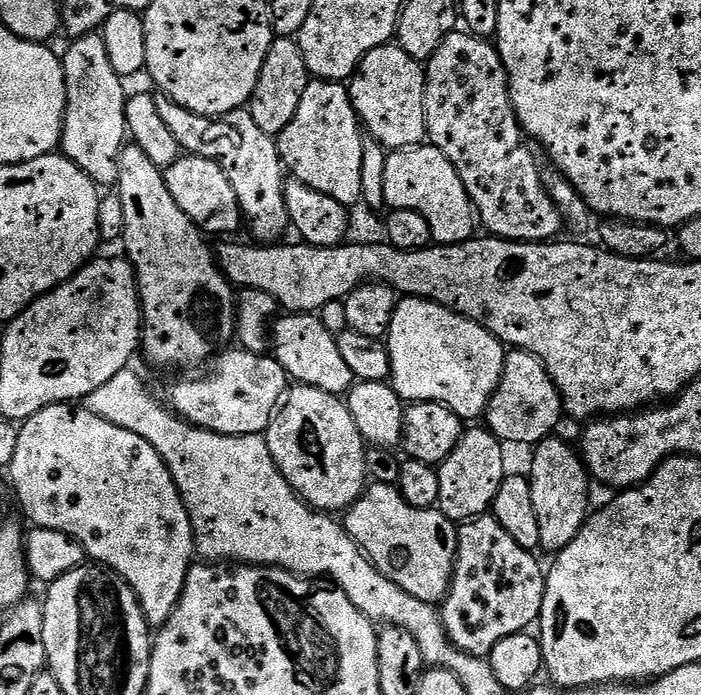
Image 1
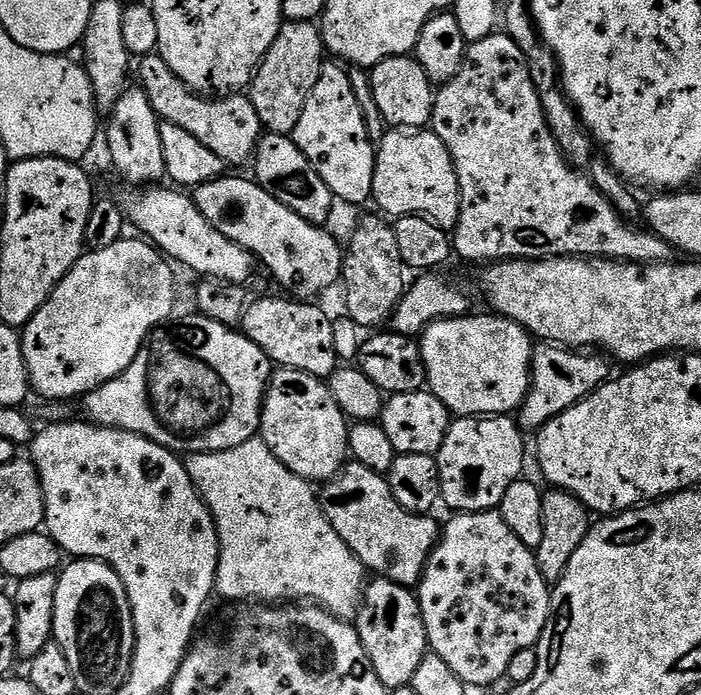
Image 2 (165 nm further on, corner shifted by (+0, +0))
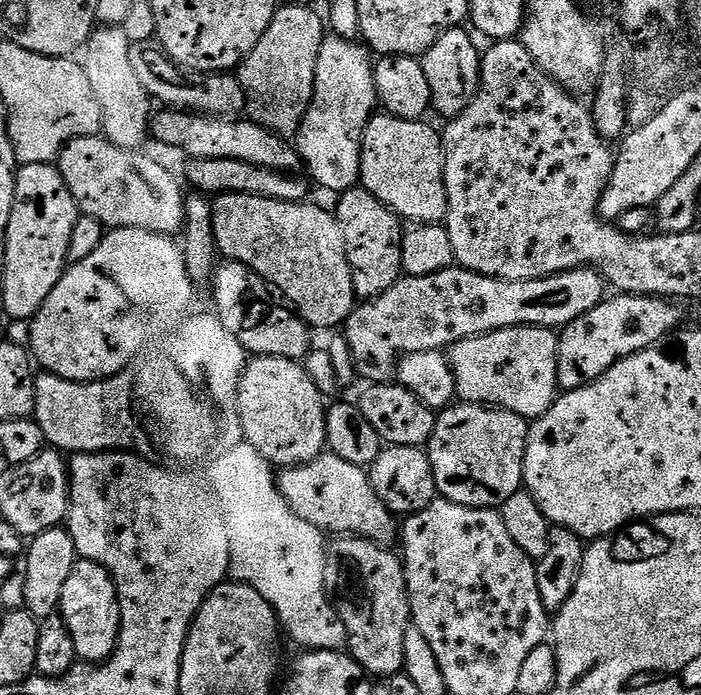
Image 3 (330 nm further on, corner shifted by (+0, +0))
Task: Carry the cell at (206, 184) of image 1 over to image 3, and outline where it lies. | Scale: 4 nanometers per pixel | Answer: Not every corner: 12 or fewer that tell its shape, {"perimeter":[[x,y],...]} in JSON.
{"perimeter":[[215,197],[219,255],[313,329],[357,307],[342,230],[311,202]]}

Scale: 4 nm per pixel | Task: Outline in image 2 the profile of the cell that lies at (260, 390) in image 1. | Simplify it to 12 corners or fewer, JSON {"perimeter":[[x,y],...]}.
{"perimeter":[[199,314],[153,330],[85,417],[177,454],[259,433],[272,361]]}

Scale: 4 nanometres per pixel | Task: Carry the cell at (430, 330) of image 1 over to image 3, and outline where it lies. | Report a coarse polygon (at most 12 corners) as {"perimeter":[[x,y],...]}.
{"perimeter":[[503,328],[447,353],[457,397],[531,422],[558,395],[558,336]]}

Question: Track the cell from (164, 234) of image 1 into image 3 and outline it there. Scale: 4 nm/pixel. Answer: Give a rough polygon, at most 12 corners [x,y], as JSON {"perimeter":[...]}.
{"perimeter":[[100,26],[82,63],[102,135],[143,149],[154,101],[123,27]]}

